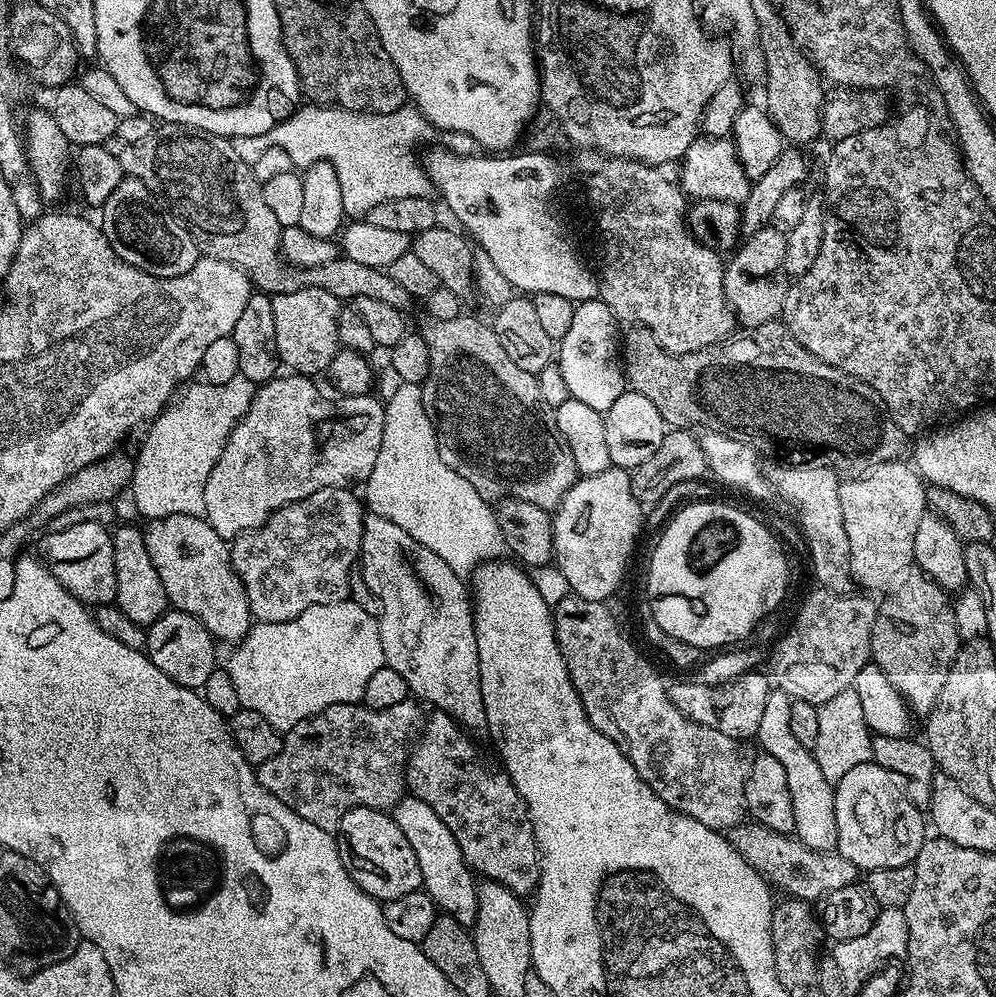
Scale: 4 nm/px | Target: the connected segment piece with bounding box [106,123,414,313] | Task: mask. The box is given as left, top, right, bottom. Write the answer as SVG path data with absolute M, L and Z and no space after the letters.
M161 123L142 142L123 144L122 141L113 138L106 146L114 154L114 158L118 158L125 176L142 181L157 198L163 203L165 200L173 208L171 211L175 219L179 220L195 238L196 246L203 255L238 266L252 278L253 285L259 291L275 294L302 288L321 288L334 294L341 302L355 302L360 296L378 298L378 302L386 302L386 306L394 306L403 313L407 313L408 307L414 304L413 296L406 294L406 290L402 290L402 286L398 286L398 282L394 282L394 278L390 278L383 268L361 266L358 262L343 258L313 268L289 266L281 255L280 223L266 206L266 198L262 198L261 181L254 178L252 166L238 158L229 137L198 132L195 128L187 128L181 124Z

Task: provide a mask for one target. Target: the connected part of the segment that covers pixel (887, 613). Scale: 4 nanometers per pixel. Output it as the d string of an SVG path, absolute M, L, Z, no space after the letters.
M915 575L901 579L887 593L889 596L879 601L872 627L871 659L886 674L909 709L917 717L924 718L938 702L942 686L946 686L946 674L950 674L950 666L962 647L962 639L956 629L949 593L929 576Z

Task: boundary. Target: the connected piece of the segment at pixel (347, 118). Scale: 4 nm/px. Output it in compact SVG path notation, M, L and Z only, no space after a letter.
M307 103L306 106L298 109L294 114L290 115L288 120L279 121L278 126L273 126L268 132L268 137L272 143L272 147L280 148L290 156L293 167L303 170L308 168L316 161L328 161L335 168L335 173L338 174L339 186L342 190L342 204L345 213L352 218L360 218L364 215L367 215L374 206L378 205L381 202L389 201L390 198L410 198L410 197L429 197L432 192L431 187L431 177L428 177L425 174L423 165L419 162L419 159L415 158L412 154L412 146L423 136L427 131L429 132L429 123L428 120L418 111L415 105L405 104L400 107L398 110L390 112L356 112L356 111L347 111L345 108L338 108L335 106L325 106L317 105L315 103Z

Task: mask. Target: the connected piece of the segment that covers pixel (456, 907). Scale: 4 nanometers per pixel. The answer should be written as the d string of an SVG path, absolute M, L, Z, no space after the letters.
M411 794L401 796L394 809L394 819L398 830L406 834L406 842L410 842L410 847L414 849L414 854L418 858L423 891L427 892L443 915L454 918L465 926L475 925L478 914L478 880L464 860L454 834L446 830L446 822L442 822L442 818L438 818L438 814L434 814L434 810L430 810L430 806L422 802L422 798Z

